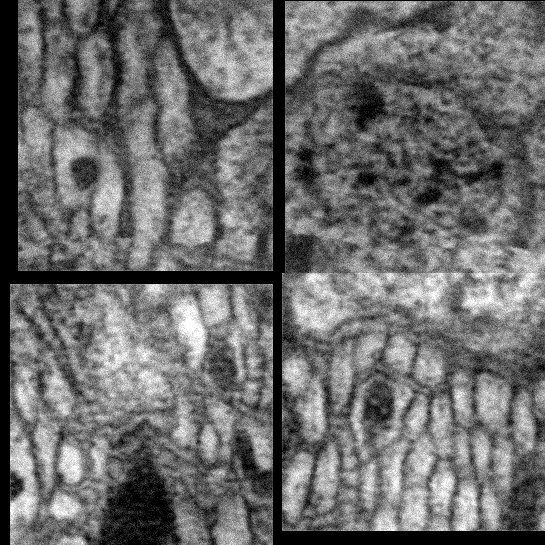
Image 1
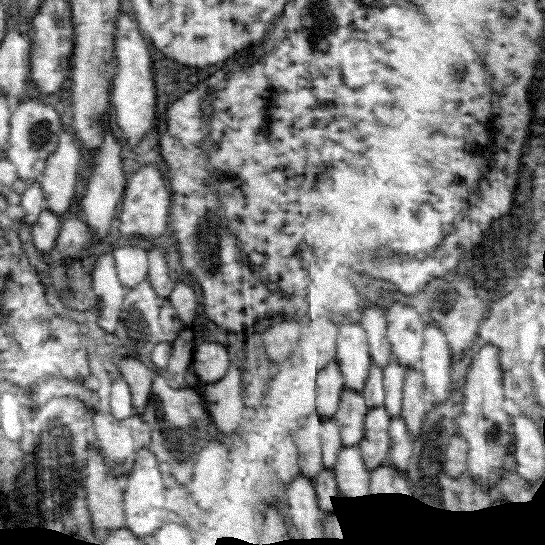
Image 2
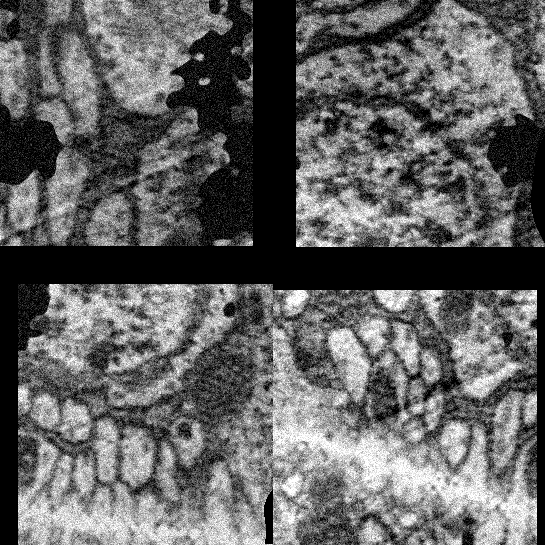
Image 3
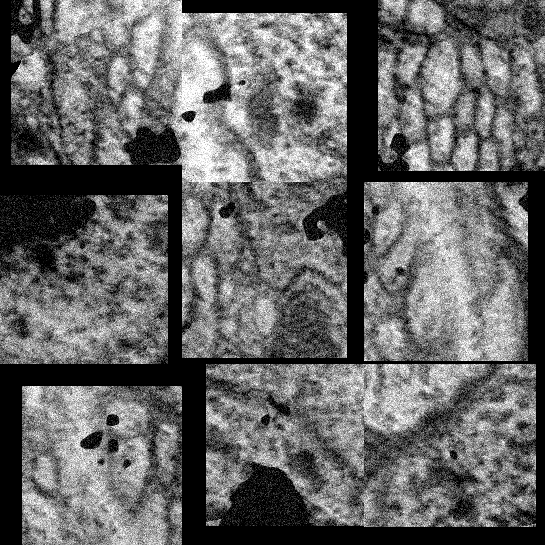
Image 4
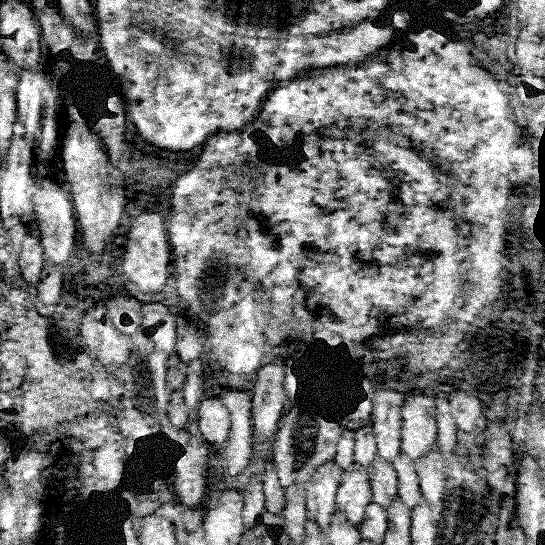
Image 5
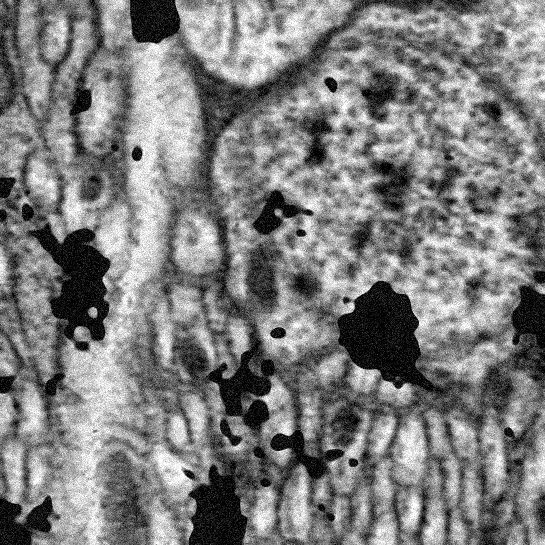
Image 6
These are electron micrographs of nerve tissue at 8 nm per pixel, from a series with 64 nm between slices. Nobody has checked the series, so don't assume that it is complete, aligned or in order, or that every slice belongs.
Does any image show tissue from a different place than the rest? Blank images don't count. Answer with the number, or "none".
none

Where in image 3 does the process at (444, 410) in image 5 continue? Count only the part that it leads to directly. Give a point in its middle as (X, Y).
(167, 467)

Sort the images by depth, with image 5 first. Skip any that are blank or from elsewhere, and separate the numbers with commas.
5, 3, 1, 2, 6, 4

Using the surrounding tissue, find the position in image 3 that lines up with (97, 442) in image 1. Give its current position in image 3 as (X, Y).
(286, 491)

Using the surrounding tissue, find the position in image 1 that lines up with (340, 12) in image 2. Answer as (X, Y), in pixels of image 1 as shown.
(386, 89)

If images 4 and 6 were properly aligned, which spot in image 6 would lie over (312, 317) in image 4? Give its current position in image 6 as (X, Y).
(119, 487)

